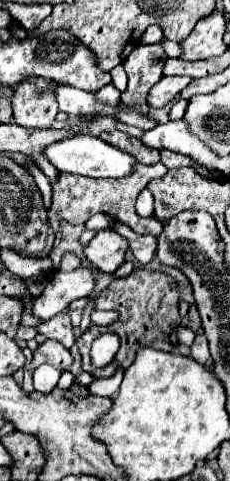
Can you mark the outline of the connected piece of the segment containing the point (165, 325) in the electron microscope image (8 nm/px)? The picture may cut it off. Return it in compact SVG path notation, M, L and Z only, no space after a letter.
M138 267L134 269L128 277L122 277L122 279L116 279L104 293L100 293L94 301L96 301L96 309L104 309L104 303L108 301L108 309L116 309L120 313L120 321L110 325L106 331L112 331L120 337L120 349L116 353L116 357L112 359L112 363L108 367L92 367L92 361L90 361L90 345L92 341L104 333L104 327L96 327L92 325L88 331L82 333L82 337L76 341L78 347L80 347L80 355L82 355L82 367L84 371L96 375L96 377L110 377L114 373L114 369L120 365L120 367L128 367L132 365L132 361L136 359L136 353L138 349L142 347L154 347L154 349L160 349L160 351L172 351L178 343L176 339L176 333L174 333L174 327L182 321L180 319L180 313L178 313L178 289L174 285L174 281L160 273L160 271L150 271L150 269L144 269L144 267Z

